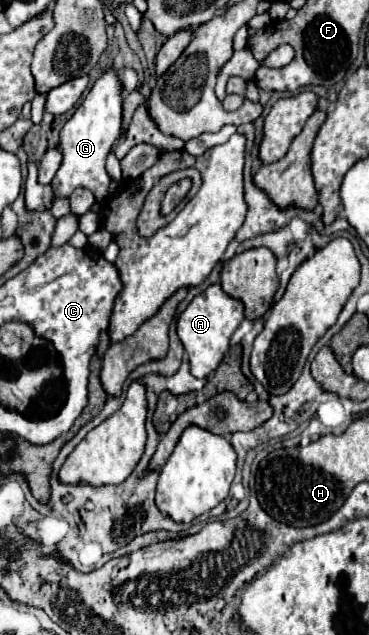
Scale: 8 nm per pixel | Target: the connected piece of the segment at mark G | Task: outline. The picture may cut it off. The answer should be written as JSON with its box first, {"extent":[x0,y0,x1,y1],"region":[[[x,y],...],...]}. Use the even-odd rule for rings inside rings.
{"extent":[52,69,122,201],"region":[[[114,69],[104,71],[104,75],[92,85],[90,93],[78,105],[74,115],[66,121],[60,131],[60,147],[62,147],[62,165],[52,179],[52,189],[56,197],[70,197],[70,193],[78,187],[86,187],[94,193],[98,201],[108,197],[108,189],[112,179],[108,177],[104,163],[110,153],[114,141],[122,133],[122,81]]]}

